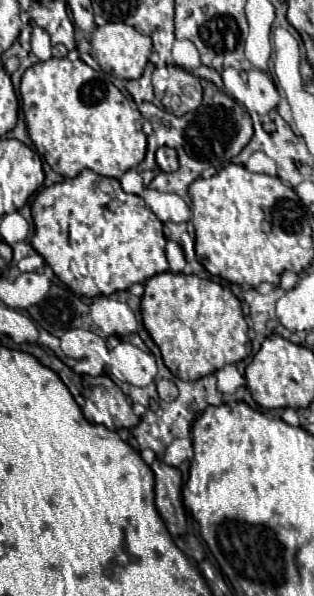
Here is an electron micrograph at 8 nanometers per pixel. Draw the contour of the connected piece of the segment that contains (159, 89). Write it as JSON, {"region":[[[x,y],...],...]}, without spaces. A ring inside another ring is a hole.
{"region":[[[178,66],[156,68],[152,74],[152,84],[156,98],[166,108],[170,108],[175,116],[182,116],[186,112],[196,110],[202,102],[200,80]],[[170,96],[172,96],[171,105]],[[180,98],[182,98],[182,104]]]}

